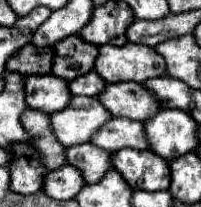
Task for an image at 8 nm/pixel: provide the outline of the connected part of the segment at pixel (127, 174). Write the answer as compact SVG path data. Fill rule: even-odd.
M120 149L112 155L112 167L132 189L162 191L170 187L170 169L166 159L148 149Z

